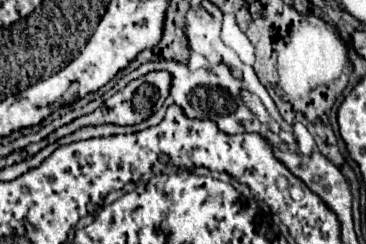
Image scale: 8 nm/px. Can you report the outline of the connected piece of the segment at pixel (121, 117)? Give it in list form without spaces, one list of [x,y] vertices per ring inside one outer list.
[[[154,70],[154,72],[148,72],[146,76],[128,82],[120,92],[116,92],[114,96],[110,96],[108,100],[104,100],[94,112],[76,118],[73,122],[60,127],[48,135],[46,141],[44,138],[38,143],[28,145],[24,149],[24,152],[29,156],[33,156],[48,144],[52,144],[56,142],[56,140],[75,132],[76,128],[80,128],[80,126],[98,126],[98,124],[108,124],[108,122],[110,122],[110,124],[120,124],[120,126],[126,126],[126,124],[138,124],[138,122],[146,120],[150,114],[154,114],[158,108],[162,108],[164,100],[166,100],[168,94],[170,94],[170,82],[172,82],[172,76],[170,76],[170,72],[166,72],[166,70],[158,70],[158,72]]]

